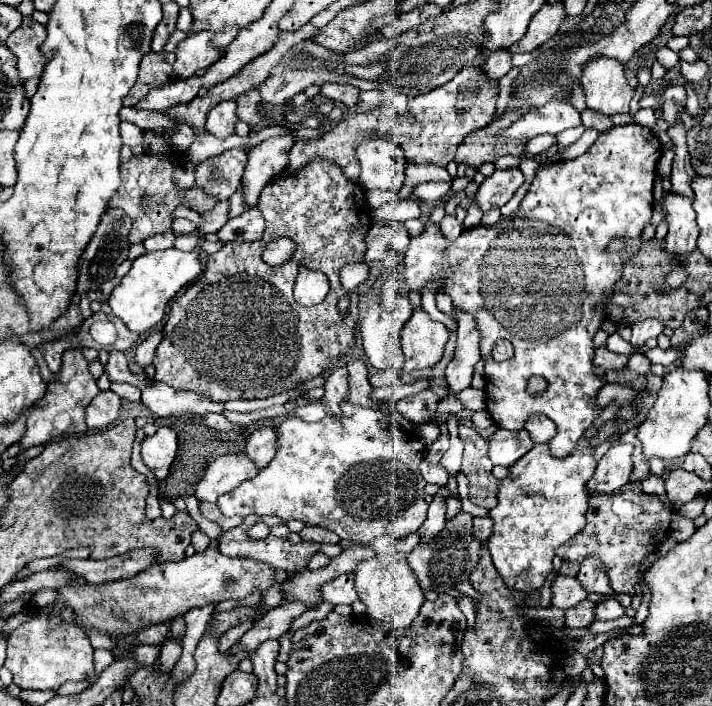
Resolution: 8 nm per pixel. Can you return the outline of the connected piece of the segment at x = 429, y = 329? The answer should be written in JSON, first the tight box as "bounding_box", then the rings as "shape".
{"bounding_box":[403,308,449,372],"shape":[[[423,308],[413,310],[413,316],[403,328],[403,372],[419,370],[437,364],[443,358],[443,348],[449,330],[441,322],[433,322]]]}

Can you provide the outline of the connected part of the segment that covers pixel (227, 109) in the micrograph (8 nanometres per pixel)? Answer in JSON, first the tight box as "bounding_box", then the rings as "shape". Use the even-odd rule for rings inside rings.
{"bounding_box":[205,100,237,138],"shape":[[[223,100],[219,104],[215,104],[209,112],[207,112],[207,122],[205,128],[209,132],[213,132],[219,138],[225,138],[229,134],[233,134],[233,126],[237,122],[237,104],[235,100]]]}

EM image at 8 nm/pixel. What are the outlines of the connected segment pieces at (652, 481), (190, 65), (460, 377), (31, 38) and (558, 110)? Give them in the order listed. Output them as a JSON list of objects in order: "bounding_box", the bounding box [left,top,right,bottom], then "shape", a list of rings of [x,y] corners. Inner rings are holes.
[{"bounding_box":[641,472,667,500],"shape":[[[649,472],[645,480],[641,480],[641,486],[643,486],[643,490],[645,490],[645,492],[651,492],[651,494],[657,494],[659,498],[667,500],[667,498],[665,498],[665,488],[663,488],[663,478],[655,476],[653,472]]]},{"bounding_box":[175,32,225,78],"shape":[[[211,32],[189,34],[189,38],[177,46],[177,50],[175,50],[175,54],[177,54],[175,74],[179,78],[193,76],[197,70],[211,66],[213,62],[217,62],[225,54],[225,48],[217,48],[211,44],[213,36],[215,34],[211,34]]]},{"bounding_box":[445,310,481,392],"shape":[[[455,310],[455,318],[459,324],[457,330],[457,346],[453,360],[445,368],[447,384],[453,392],[461,392],[471,384],[473,368],[481,360],[479,354],[479,328],[475,326],[475,318],[471,318],[463,310]]]},{"bounding_box":[7,16,45,82],"shape":[[[25,16],[19,30],[7,38],[7,48],[17,56],[19,80],[27,82],[43,72],[45,60],[39,46],[45,42],[45,26],[37,24],[31,16]]]},{"bounding_box":[505,100,579,140],"shape":[[[555,100],[547,102],[541,108],[535,108],[527,112],[521,120],[515,122],[509,130],[505,130],[505,138],[517,138],[517,140],[531,140],[539,134],[559,134],[567,128],[577,126],[579,110],[571,104],[571,100]]]}]

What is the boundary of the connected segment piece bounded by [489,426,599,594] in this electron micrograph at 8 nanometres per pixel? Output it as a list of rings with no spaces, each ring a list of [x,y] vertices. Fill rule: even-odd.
[[[591,426],[567,458],[555,458],[549,444],[533,444],[533,450],[515,462],[509,468],[509,476],[499,484],[499,504],[489,512],[495,522],[489,552],[503,582],[517,592],[539,592],[543,580],[553,570],[551,560],[555,550],[585,526],[585,512],[591,498],[587,494],[587,478],[593,476],[597,466],[595,446],[591,444],[595,430],[599,426]]]

